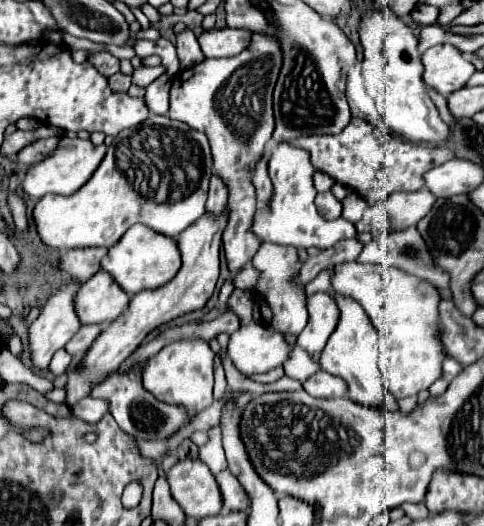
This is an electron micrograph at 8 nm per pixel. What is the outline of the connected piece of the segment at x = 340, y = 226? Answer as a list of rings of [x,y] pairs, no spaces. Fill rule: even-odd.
[[[286,142],[278,144],[272,152],[272,158],[268,162],[270,178],[274,184],[274,194],[270,198],[270,210],[256,210],[254,214],[254,226],[250,226],[250,232],[262,242],[272,242],[280,246],[294,246],[294,248],[330,248],[338,240],[356,236],[354,224],[344,220],[342,216],[336,220],[326,220],[318,214],[314,206],[316,190],[312,186],[312,174],[316,172],[310,164],[310,156],[306,150],[294,148]]]

